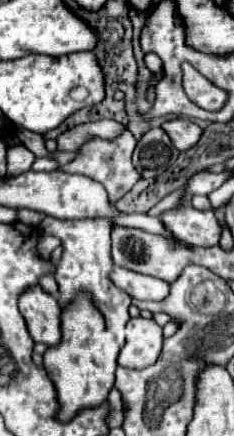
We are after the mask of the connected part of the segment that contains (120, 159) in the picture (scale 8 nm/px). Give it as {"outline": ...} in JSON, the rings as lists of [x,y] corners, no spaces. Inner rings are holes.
{"outline":[[[124,129],[122,135],[118,135],[112,141],[104,141],[104,139],[94,137],[94,139],[88,139],[76,151],[76,159],[74,161],[70,161],[68,165],[64,165],[60,169],[66,171],[66,173],[80,173],[80,175],[86,175],[90,179],[96,179],[98,183],[102,183],[106,187],[108,197],[114,203],[122,195],[126,195],[134,187],[134,183],[140,179],[140,173],[132,165],[132,151],[134,151],[134,147],[136,147],[136,139],[134,139],[134,135],[128,129]]]}

